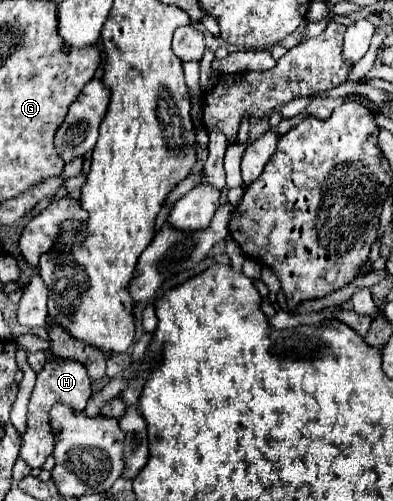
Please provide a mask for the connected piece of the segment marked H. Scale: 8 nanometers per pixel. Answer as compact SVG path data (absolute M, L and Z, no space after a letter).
M25 334L17 338L17 344L25 346L30 352L44 351L46 354L45 366L41 372L37 372L37 382L29 400L29 414L27 414L27 430L23 434L23 446L21 446L21 458L31 466L31 468L41 468L47 456L53 454L55 448L55 432L49 422L49 412L55 404L65 404L73 408L73 412L83 412L89 396L91 396L91 380L87 376L87 370L81 362L77 360L65 360L57 358L51 349L50 343L39 336Z

